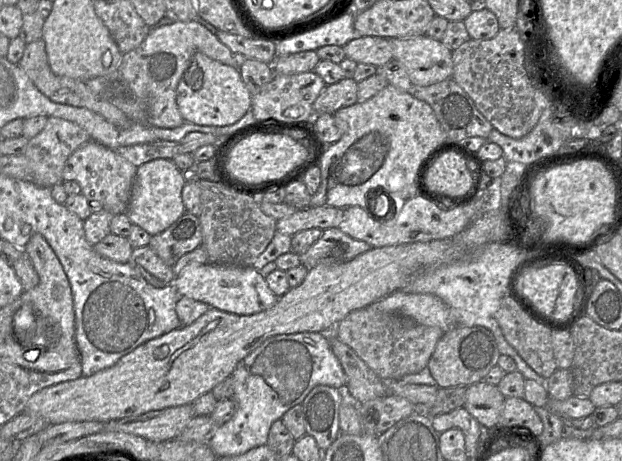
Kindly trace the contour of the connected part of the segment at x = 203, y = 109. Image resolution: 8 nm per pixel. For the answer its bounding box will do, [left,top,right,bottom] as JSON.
[176,52,252,126]

